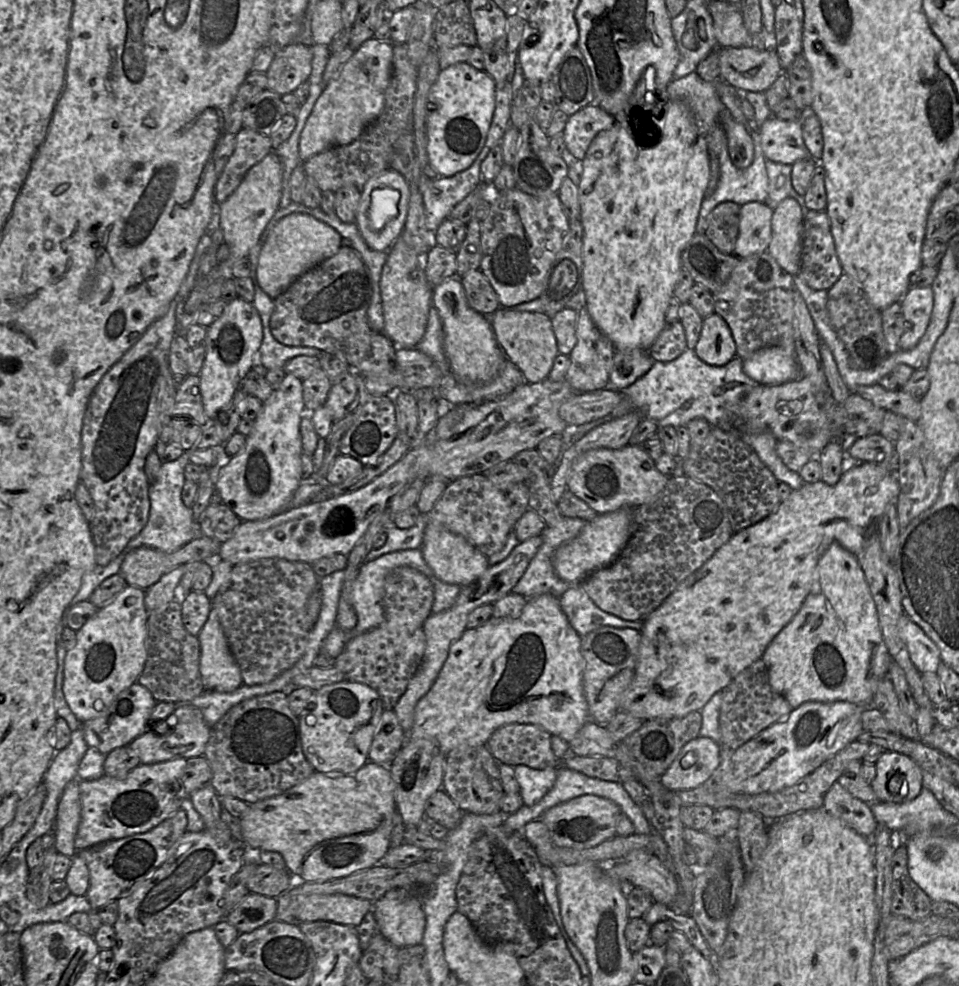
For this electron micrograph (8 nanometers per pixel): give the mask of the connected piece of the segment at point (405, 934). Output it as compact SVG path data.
M394 888L373 902L377 931L398 948L422 943L426 916L423 905L405 889Z

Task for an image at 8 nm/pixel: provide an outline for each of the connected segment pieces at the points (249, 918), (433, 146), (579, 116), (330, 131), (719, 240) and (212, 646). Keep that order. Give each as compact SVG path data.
M250 892L227 915L227 921L240 933L249 933L275 920L277 906L277 898Z
M460 62L454 65L451 65L445 69L442 69L439 73L439 76L431 87L429 94L428 94L428 101L427 101L427 116L426 116L426 131L428 137L428 145L427 145L427 152L429 157L429 164L442 176L451 177L465 169L469 168L473 162L475 161L476 157L482 150L487 133L489 131L489 127L491 125L494 109L495 109L495 90L496 84L493 78L484 70L478 70L471 66L468 62Z
M594 103L581 108L568 117L563 130L567 150L582 161L593 139L614 124L615 118Z
M374 37L366 40L343 65L338 74L325 85L300 134L299 157L302 161L329 148L350 144L379 117L385 105L385 91L392 74L393 46L394 44L390 41L379 41Z
M721 202L708 216L704 234L724 254L733 254L739 232L740 207L734 202Z
M211 608L197 638L200 644L199 668L205 690L229 693L240 687L243 684L240 667L214 608Z

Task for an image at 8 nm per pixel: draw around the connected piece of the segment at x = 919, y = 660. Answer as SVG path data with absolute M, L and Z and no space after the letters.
M904 610L898 621L898 627L917 670L920 673L936 672L942 662L938 646L904 613Z

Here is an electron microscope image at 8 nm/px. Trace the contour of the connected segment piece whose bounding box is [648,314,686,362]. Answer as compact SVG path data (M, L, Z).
M665 314L664 327L660 334L658 335L658 337L656 338L655 342L648 350L650 357L652 358L653 361L669 362L680 356L685 349L686 349L685 334L681 322L666 321Z

